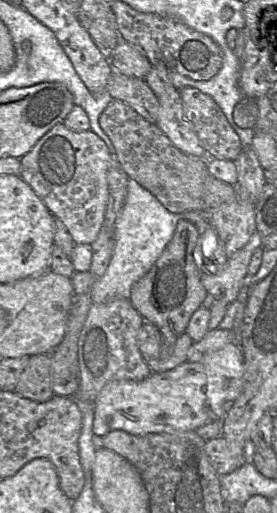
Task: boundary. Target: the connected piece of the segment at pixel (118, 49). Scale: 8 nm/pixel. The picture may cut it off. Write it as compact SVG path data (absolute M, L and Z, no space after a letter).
M120 39L110 56L114 72L144 79L151 68L146 55L136 46Z

